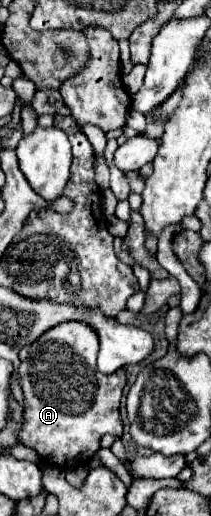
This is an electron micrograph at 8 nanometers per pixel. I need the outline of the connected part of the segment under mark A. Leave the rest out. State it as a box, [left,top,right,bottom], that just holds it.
[17,322,127,468]

